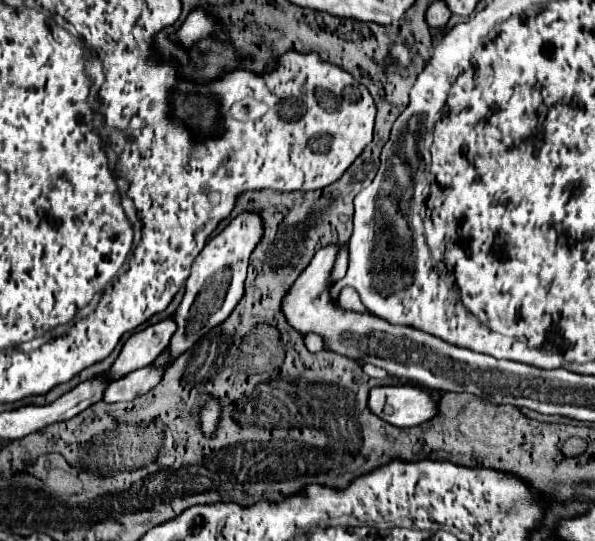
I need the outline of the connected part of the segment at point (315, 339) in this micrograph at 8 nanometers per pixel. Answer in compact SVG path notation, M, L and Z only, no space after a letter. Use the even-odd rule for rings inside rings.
M315 333L306 335L304 337L304 343L307 349L312 353L319 352L324 348L323 339Z

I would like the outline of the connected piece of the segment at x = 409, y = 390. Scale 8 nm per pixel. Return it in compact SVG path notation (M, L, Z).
M386 385L370 391L368 407L374 415L396 427L414 427L430 421L438 413L432 395L412 385Z

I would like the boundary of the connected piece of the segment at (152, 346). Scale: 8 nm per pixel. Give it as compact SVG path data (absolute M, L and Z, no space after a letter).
M166 317L142 331L136 331L124 343L122 353L108 371L108 377L120 379L130 371L150 365L168 347L174 331L176 331L176 321L172 317Z

